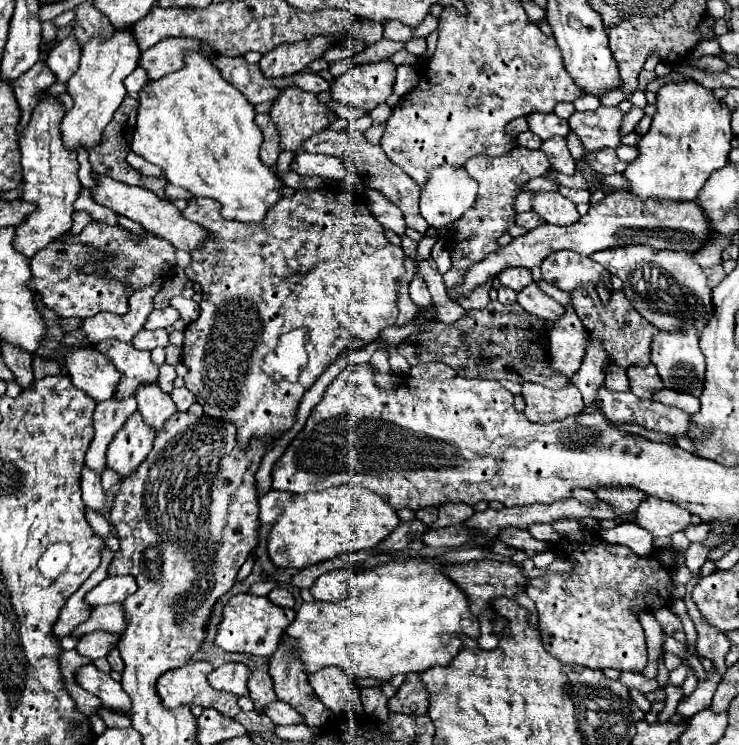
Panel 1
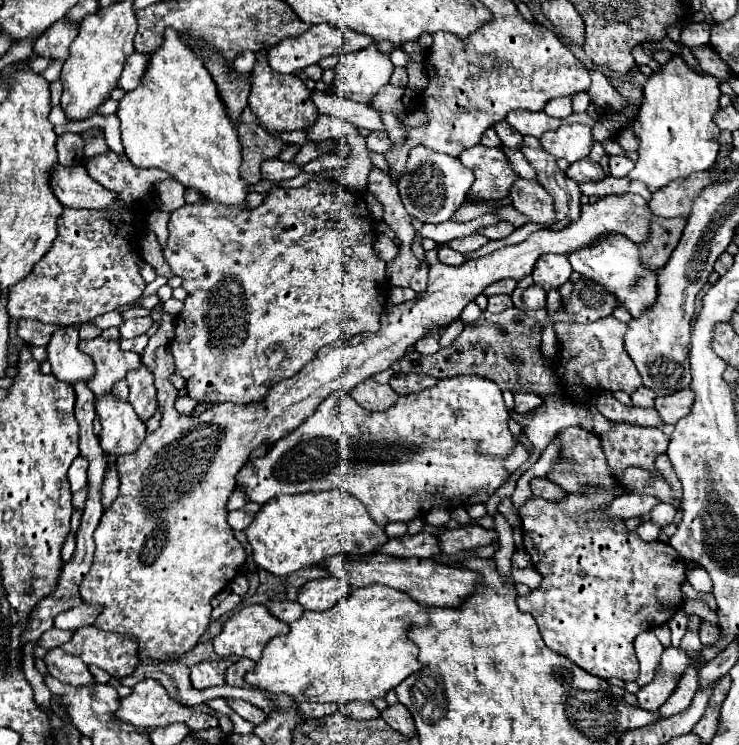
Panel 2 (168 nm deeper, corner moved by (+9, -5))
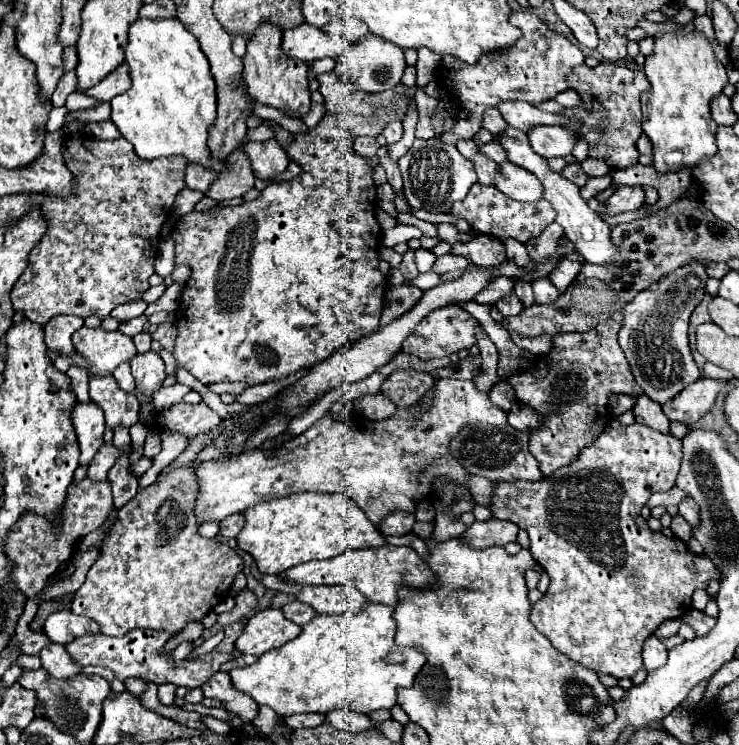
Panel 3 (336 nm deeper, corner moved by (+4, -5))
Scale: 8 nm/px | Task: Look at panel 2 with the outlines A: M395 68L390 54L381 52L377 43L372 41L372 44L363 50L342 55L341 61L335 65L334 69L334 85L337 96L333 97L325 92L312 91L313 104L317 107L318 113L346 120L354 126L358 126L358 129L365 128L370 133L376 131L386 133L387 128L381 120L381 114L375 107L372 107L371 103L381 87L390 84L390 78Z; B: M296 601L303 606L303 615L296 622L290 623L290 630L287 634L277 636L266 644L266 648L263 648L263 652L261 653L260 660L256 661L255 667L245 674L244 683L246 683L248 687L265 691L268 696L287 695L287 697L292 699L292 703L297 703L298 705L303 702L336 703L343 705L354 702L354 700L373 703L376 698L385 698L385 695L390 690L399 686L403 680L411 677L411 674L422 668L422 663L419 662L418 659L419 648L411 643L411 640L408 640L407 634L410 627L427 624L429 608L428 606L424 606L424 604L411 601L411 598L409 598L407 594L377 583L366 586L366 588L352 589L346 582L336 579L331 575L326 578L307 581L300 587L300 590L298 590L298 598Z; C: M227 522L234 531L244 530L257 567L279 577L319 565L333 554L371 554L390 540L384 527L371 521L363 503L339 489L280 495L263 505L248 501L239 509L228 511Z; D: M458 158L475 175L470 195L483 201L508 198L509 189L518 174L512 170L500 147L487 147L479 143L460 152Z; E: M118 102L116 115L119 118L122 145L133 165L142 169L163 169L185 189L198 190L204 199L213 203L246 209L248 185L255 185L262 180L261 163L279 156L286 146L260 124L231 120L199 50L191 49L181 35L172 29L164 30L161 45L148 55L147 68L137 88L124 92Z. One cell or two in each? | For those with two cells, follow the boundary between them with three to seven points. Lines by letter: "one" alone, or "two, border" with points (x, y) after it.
A: two, border (337, 96), (354, 101), (370, 104)
B: two, border (351, 588), (333, 606), (322, 611), (304, 610)
C: two, border (261, 505), (253, 518), (244, 531)
D: one
E: two, border (238, 123), (236, 133), (241, 148), (238, 173), (248, 184)

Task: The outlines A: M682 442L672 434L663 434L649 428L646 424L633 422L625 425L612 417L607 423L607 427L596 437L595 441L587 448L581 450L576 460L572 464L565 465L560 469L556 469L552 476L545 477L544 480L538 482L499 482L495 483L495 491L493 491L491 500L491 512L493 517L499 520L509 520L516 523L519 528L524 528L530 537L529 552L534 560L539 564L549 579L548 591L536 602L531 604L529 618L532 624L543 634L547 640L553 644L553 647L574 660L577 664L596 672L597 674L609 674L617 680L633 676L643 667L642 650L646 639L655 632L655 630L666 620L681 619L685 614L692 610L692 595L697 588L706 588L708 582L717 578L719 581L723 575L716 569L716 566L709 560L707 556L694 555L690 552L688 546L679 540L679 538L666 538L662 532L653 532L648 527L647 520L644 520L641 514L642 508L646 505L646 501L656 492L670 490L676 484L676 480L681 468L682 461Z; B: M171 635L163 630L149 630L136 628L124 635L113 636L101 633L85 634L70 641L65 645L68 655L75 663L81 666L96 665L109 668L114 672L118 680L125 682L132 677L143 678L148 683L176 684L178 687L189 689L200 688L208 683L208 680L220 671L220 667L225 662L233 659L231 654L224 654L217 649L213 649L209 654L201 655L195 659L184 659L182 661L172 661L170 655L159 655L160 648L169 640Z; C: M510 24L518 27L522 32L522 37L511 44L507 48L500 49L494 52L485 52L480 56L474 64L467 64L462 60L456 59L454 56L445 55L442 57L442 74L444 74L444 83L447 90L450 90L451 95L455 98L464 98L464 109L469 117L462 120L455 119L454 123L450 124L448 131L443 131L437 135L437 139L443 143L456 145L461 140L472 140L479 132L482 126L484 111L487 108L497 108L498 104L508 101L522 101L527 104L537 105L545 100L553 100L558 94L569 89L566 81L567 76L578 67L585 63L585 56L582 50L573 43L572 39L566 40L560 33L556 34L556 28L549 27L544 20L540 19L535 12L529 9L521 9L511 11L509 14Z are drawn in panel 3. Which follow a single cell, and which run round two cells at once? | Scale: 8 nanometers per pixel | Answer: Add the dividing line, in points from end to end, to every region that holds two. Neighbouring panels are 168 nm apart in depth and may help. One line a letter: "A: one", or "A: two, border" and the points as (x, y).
A: one
B: one
C: one

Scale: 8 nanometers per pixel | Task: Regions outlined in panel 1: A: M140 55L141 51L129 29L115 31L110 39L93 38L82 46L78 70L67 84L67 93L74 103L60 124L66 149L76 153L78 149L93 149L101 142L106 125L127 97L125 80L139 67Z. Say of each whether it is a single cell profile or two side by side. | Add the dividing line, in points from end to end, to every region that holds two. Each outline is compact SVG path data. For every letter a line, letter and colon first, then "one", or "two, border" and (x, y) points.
A: one

